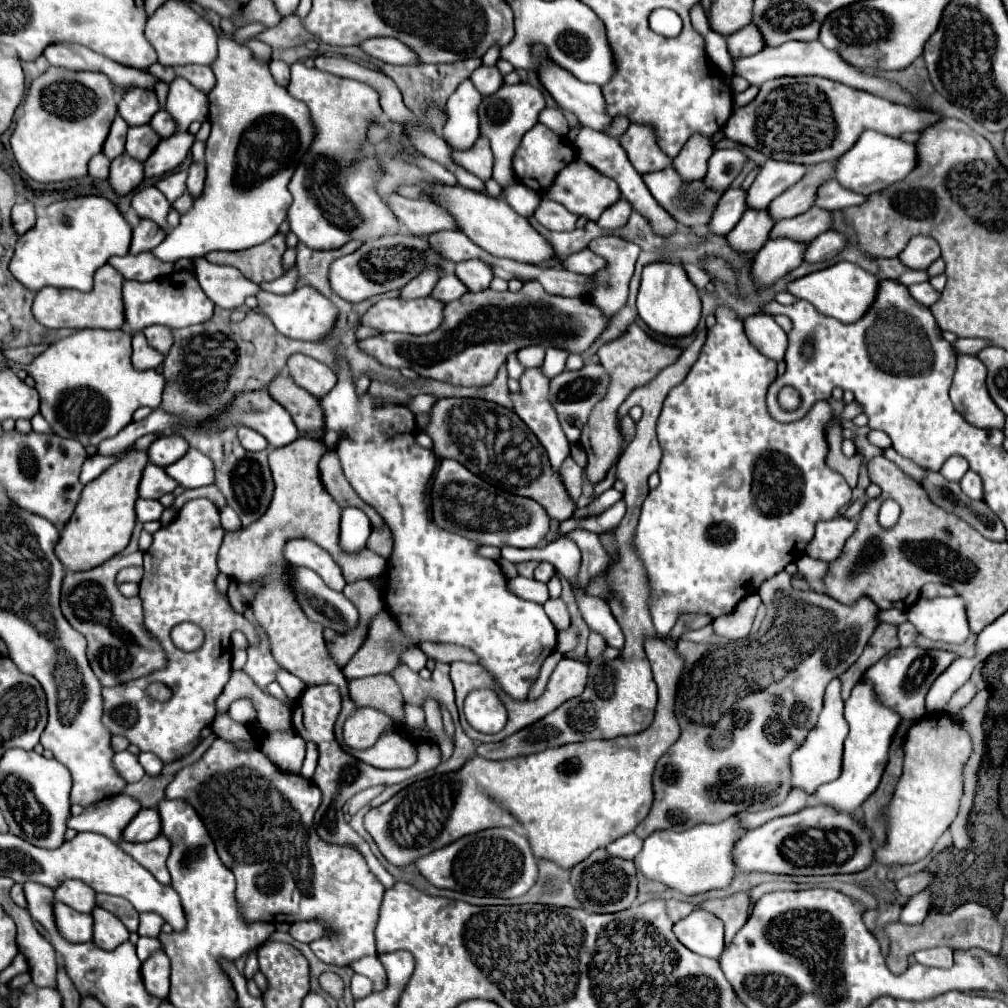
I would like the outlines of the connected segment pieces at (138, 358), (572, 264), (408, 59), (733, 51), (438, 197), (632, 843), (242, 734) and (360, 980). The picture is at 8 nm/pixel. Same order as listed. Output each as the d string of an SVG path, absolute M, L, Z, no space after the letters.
M134 333L132 337L132 365L136 369L156 369L166 359L164 353L156 353L154 347L148 345L144 333Z
M582 249L580 253L574 253L570 255L564 263L562 263L564 269L570 269L570 271L578 271L582 275L594 275L600 267L606 267L606 263L602 261L602 257L598 257L596 253L590 253L590 249Z
M374 37L374 39L364 41L360 47L368 55L382 59L386 63L392 63L392 65L420 65L418 55L408 45L402 45L402 41L398 41L398 39Z
M746 25L742 27L740 31L732 33L726 37L728 41L728 53L736 59L736 57L748 57L748 55L754 55L758 51L764 49L764 41L762 41L762 35L758 31L756 25Z
M432 187L432 201L448 209L454 219L458 221L460 229L484 251L488 251L494 257L506 257L530 265L546 265L550 259L554 259L554 247L528 223L526 217L518 215L506 201L494 199L464 187Z
M630 833L630 835L624 835L624 837L616 839L616 841L610 843L606 849L608 849L608 853L614 855L614 857L634 859L634 857L642 851L642 839L638 839L636 833Z
M228 713L216 715L212 727L214 727L214 733L216 733L220 739L224 739L224 741L246 740L254 741L257 744L260 743L260 740L250 735L248 725L240 725L240 723L232 721L232 719L228 717Z
M357 973L353 975L350 989L352 989L352 995L354 995L356 1001L362 999L362 997L366 997L366 995L370 995L372 993L372 987L373 983L370 983L367 977Z

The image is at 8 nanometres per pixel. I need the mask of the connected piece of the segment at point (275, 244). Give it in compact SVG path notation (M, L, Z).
M274 235L270 241L244 249L244 251L214 251L206 259L216 265L230 265L242 271L242 275L254 283L272 281L284 275L282 253L286 251L284 235Z

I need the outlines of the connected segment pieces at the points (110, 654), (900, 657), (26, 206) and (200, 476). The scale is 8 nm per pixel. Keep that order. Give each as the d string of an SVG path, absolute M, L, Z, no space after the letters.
M114 557L90 571L66 573L62 583L62 613L68 623L86 637L90 667L104 687L132 681L166 665L160 643L142 625L142 601L138 597L124 597L114 585L118 571L120 557Z
M898 647L894 653L882 657L876 665L872 665L862 681L870 681L874 687L874 693L880 703L886 707L896 709L896 713L902 719L920 719L926 713L924 697L934 683L934 679L956 659L954 653L948 651L926 651L920 647Z
M30 201L26 203L18 203L14 209L12 209L12 225L14 225L14 231L18 235L26 233L28 229L32 229L32 225L36 223L36 213L34 213L34 205Z
M188 449L184 457L166 467L166 473L184 489L196 489L214 483L214 465L198 449Z

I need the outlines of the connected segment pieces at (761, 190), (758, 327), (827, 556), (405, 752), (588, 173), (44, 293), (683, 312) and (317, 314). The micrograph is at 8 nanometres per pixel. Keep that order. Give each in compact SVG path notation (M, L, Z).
M768 159L760 167L760 173L756 175L752 187L748 189L748 197L746 197L748 209L766 209L772 199L776 199L796 181L800 181L804 173L806 173L804 165Z
M772 315L748 317L748 319L744 319L744 327L746 327L746 335L748 335L750 343L760 353L764 353L766 357L770 357L774 361L784 359L786 347L788 347L788 337L778 327L778 323L774 321Z
M837 516L830 521L822 521L816 525L816 533L806 547L806 555L820 559L820 561L832 561L840 555L846 539L852 533L854 533L852 519Z
M388 731L374 747L366 751L354 751L350 755L378 769L402 769L416 763L416 745L402 733Z
M572 161L570 165L566 165L566 169L562 169L562 173L558 173L558 181L554 181L554 189L546 193L546 199L554 199L564 207L568 207L572 213L586 215L588 219L596 221L604 209L608 209L610 205L622 199L622 193L616 181L612 181L610 177L604 177L584 161Z
M102 265L94 275L94 287L88 293L80 293L74 289L56 289L44 287L36 293L32 313L34 319L48 329L122 329L124 313L122 313L122 275L118 275L110 265Z
M652 263L642 271L642 283L638 293L638 315L658 335L664 337L688 337L694 333L700 321L700 297L698 289L690 283L686 271L674 263Z
M300 287L288 295L274 295L274 293L260 291L256 299L258 299L258 309L272 319L274 327L282 335L300 341L320 341L322 337L326 337L326 333L330 333L338 315L338 309L312 287Z

